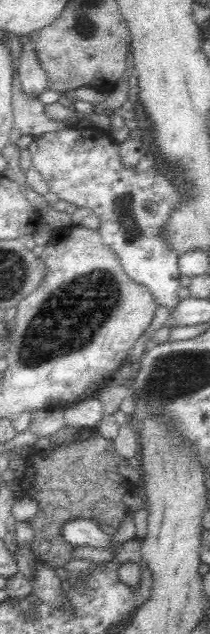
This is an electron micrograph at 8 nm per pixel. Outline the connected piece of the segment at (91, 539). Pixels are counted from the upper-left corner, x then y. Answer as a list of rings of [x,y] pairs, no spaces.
[[[70,519],[60,529],[60,534],[66,543],[92,545],[92,547],[108,547],[110,536],[98,528],[98,522],[90,519]]]

